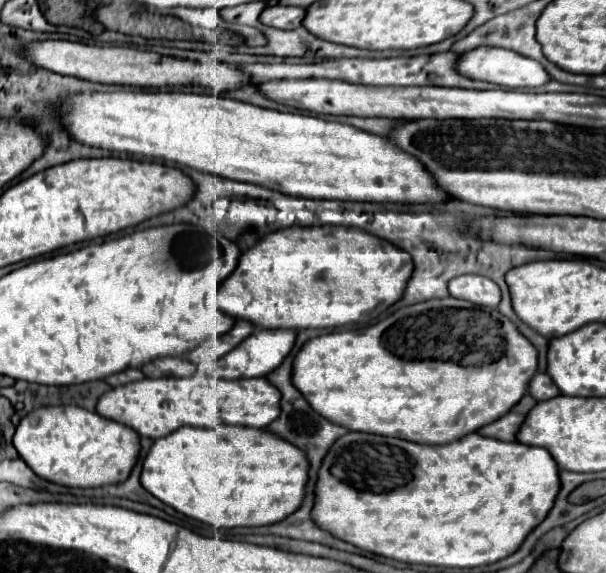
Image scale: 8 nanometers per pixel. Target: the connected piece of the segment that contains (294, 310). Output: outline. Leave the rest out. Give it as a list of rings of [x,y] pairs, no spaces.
[[[332,224],[296,226],[278,230],[260,240],[256,248],[246,250],[240,256],[236,270],[218,286],[216,302],[226,314],[250,320],[260,328],[336,328],[360,322],[364,314],[380,304],[396,304],[402,298],[412,272],[414,262],[408,252],[362,228]]]

